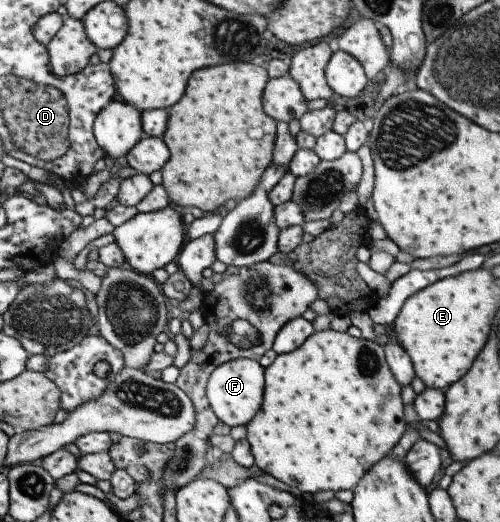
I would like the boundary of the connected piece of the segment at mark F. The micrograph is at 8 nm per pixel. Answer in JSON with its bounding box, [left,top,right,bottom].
[205,359,263,426]

